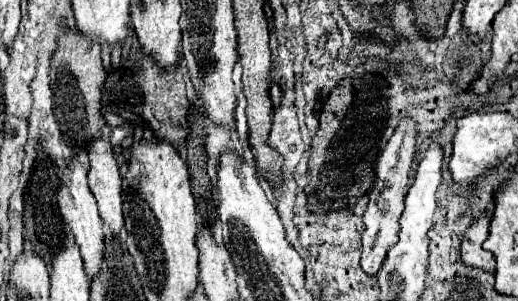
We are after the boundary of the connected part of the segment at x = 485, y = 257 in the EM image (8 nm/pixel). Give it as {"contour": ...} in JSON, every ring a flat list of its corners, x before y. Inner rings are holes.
{"contour":[[482,214,464,234,462,238,462,262,472,268,480,268,486,272,494,272,494,256,482,248,484,240,488,238,488,218]]}

